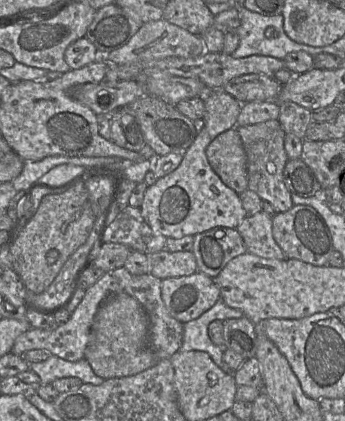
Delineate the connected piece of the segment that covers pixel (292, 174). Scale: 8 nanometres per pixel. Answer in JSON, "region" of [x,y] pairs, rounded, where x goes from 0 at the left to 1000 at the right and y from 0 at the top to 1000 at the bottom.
{"region":[[[872,373],[835,378],[820,418],[829,444],[849,461],[901,468],[933,451],[913,411]]]}

